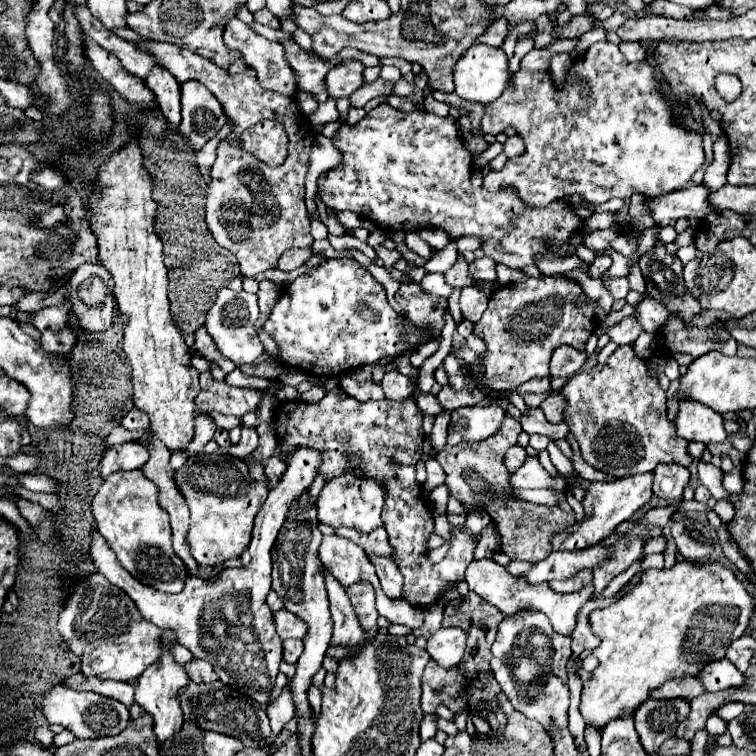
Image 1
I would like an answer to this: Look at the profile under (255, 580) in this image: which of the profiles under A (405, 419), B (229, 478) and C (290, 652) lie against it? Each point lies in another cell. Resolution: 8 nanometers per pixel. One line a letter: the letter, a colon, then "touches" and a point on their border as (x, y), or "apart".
A: touches (295, 450)
B: touches (255, 518)
C: touches (282, 649)

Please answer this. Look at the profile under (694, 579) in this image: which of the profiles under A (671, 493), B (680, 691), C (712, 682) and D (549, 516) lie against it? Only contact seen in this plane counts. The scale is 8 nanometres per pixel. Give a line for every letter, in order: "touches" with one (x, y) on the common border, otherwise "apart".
A: apart
B: touches (668, 681)
C: touches (709, 662)
D: apart

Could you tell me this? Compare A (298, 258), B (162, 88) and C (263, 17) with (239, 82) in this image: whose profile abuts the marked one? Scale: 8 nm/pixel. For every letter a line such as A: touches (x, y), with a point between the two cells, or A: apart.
A: touches (290, 249)
B: touches (170, 72)
C: apart

